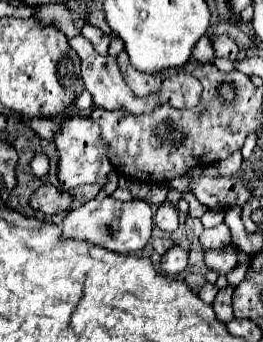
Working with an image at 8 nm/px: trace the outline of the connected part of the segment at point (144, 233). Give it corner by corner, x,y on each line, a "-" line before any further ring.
132,199
121,205
121,212
117,214
110,210
110,220
99,218
99,210
101,210
101,202
99,200
91,200
85,202
83,206
71,210
65,220
59,224
61,228
61,238
63,240
85,240
91,244
97,244
101,248
107,248
111,252
119,252
119,254
131,254
137,252
145,246
151,239
153,230
153,212
151,206
144,200

